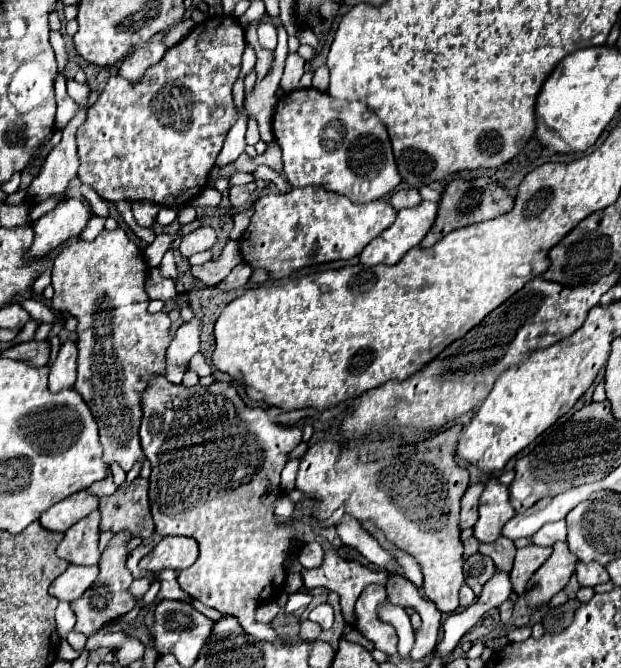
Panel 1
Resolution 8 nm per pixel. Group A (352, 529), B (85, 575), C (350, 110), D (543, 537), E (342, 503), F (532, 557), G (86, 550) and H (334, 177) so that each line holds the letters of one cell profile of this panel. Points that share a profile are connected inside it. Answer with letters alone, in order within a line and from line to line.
A
B
C H
D
E
F
G

